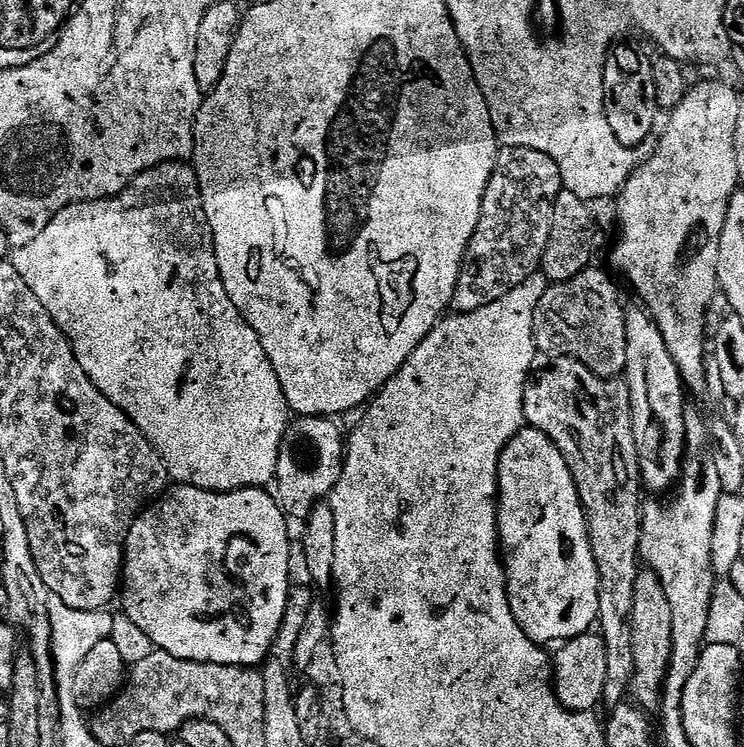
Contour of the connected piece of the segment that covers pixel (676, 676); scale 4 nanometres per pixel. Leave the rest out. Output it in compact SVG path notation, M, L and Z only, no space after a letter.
M693 490L693 492L680 492L674 497L669 504L660 504L658 502L650 502L648 501L641 507L641 540L639 547L639 557L641 561L645 564L645 562L656 571L656 576L658 579L659 587L664 589L664 596L668 599L668 605L670 606L670 610L672 611L672 653L671 653L671 663L674 665L669 667L668 673L664 678L664 686L663 689L668 691L668 724L676 724L676 728L684 728L682 726L682 720L680 718L680 699L682 698L682 694L684 693L684 687L686 686L686 682L690 678L690 674L692 673L691 667L696 663L696 659L699 658L702 651L702 643L705 641L704 634L706 630L706 618L708 617L708 607L710 606L710 602L712 601L712 588L710 585L713 583L714 576L710 571L710 556L711 556L711 529L712 522L714 518L714 507L716 507L716 500L712 498L702 498L699 494L699 491Z

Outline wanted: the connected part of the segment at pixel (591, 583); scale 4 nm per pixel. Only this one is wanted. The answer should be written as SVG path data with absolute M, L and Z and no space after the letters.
M521 427L518 435L510 441L502 450L500 465L496 471L496 531L498 533L498 552L502 557L504 569L504 586L508 593L508 605L512 611L512 619L518 627L532 640L534 644L549 646L555 640L567 642L575 636L583 636L597 623L598 610L598 574L595 568L594 558L590 550L590 542L587 541L587 526L584 521L583 508L576 494L576 488L572 485L571 476L568 473L561 454L544 434L536 428Z

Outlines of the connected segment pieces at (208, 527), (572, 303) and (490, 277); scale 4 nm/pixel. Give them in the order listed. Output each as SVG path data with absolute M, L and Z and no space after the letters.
M173 487L163 498L145 507L130 526L128 537L124 540L123 615L142 634L146 634L153 649L160 649L163 655L198 663L225 664L249 669L263 665L273 651L272 643L280 632L280 623L283 622L284 611L288 608L288 575L292 572L292 544L288 541L288 525L289 521L280 511L280 505L276 503L273 493L264 488L243 488L237 492L206 492L201 488Z
M584 274L575 280L567 280L564 284L545 287L538 306L532 312L532 343L535 344L537 353L541 357L565 356L566 359L572 360L568 362L575 362L597 381L608 382L619 377L624 371L628 328L624 325L622 308L612 304L616 300L615 286L600 276L588 275Z
M525 151L515 158L505 164L497 163L486 186L478 226L468 243L452 295L451 307L457 313L473 312L498 302L498 298L522 286L540 267L554 211L552 203L556 191L559 193L562 188L560 177L552 161L540 153Z

